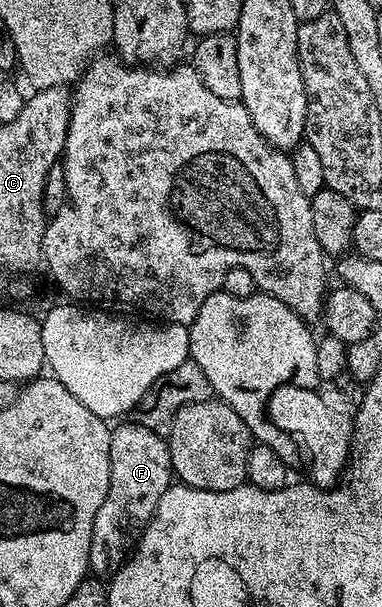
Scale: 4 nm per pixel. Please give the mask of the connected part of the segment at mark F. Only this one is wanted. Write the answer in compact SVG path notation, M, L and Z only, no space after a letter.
M128 421L120 427L111 427L109 437L109 493L97 509L93 533L89 541L90 574L110 577L126 564L136 550L147 524L155 515L157 505L166 491L173 486L171 448L162 435L145 429L140 423Z

